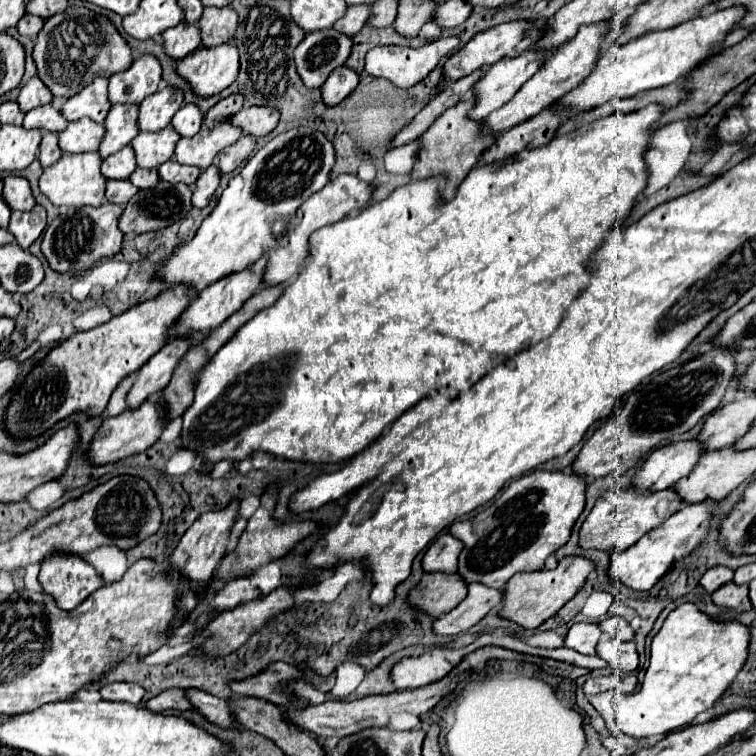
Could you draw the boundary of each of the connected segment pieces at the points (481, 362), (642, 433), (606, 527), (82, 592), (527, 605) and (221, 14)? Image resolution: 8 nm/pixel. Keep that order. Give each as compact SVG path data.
M651 104L631 114L611 114L581 126L567 136L553 138L541 148L523 150L495 164L479 164L459 184L451 202L439 204L439 186L443 182L441 178L427 178L421 182L413 180L393 190L385 200L363 208L357 216L339 220L313 232L309 238L311 262L301 268L297 280L283 288L283 294L273 306L261 310L255 318L241 326L235 336L215 354L215 358L211 358L211 362L207 362L207 366L195 374L195 398L193 404L183 412L181 448L199 452L201 472L209 474L221 460L237 466L255 452L267 452L291 462L337 464L339 460L347 460L367 448L381 436L385 426L395 422L405 410L413 408L423 398L435 394L455 398L461 392L467 392L475 382L479 382L479 378L483 378L495 366L503 364L507 358L513 358L517 352L537 344L539 340L545 340L551 332L555 332L573 298L587 286L589 274L585 270L585 262L591 258L593 250L605 242L609 230L631 212L637 194L645 188L647 168L643 152L653 134L649 128L661 118L663 110L665 106Z
M715 348L687 364L675 366L671 370L659 372L651 378L649 384L641 386L637 392L631 392L623 408L615 418L605 420L597 432L583 444L575 462L571 464L573 474L585 478L601 478L611 472L627 472L643 456L647 456L659 442L679 436L691 430L703 416L711 414L725 390L735 378L735 362L729 350Z
M609 490L605 492L593 506L591 514L585 518L579 530L579 546L583 550L611 550L621 552L633 546L643 534L661 526L673 512L677 512L683 504L679 502L673 490L661 490L655 494L643 494L635 490Z
M55 554L45 558L41 564L39 582L43 594L49 594L55 604L67 612L105 584L91 564L71 554Z
M579 556L563 558L555 570L535 570L535 572L521 572L515 574L503 590L503 606L499 610L501 618L507 618L515 624L519 624L523 630L533 630L541 626L547 618L557 614L563 604L567 604L575 592L583 586L589 572L593 572L593 562Z
M211 6L203 10L203 16L197 20L197 26L201 30L201 46L213 48L233 40L237 28L237 14L229 6L225 8Z

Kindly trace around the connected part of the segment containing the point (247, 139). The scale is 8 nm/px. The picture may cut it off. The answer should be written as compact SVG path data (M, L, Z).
M243 134L233 146L229 146L227 150L217 154L217 168L221 174L229 174L233 172L239 164L243 164L249 154L255 150L255 138Z

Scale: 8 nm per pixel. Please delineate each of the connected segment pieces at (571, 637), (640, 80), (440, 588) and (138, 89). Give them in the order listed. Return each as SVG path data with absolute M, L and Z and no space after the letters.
M579 622L579 624L573 624L573 626L569 628L567 638L565 638L565 646L571 648L571 650L577 650L577 652L581 652L581 654L593 656L599 636L601 636L601 630L599 630L597 624Z
M731 6L727 10L715 10L709 16L697 16L671 30L645 34L625 46L613 46L603 52L603 58L595 62L595 70L581 82L581 86L565 94L559 102L563 102L563 106L571 106L571 112L583 112L597 108L613 98L631 98L637 92L667 86L705 62L709 58L709 52L719 48L733 32L735 24L741 22L743 14L743 6Z
M423 574L419 584L409 592L407 602L429 618L439 618L453 610L467 596L467 584L457 574Z
M141 54L131 68L109 78L107 94L111 104L141 104L145 96L161 86L161 64L153 54Z

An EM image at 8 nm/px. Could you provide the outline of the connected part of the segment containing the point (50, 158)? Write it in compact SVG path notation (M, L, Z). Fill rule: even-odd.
M45 132L41 138L41 144L39 144L39 156L37 156L39 164L43 168L47 168L47 166L55 164L59 158L61 158L61 150L57 146L57 134Z

